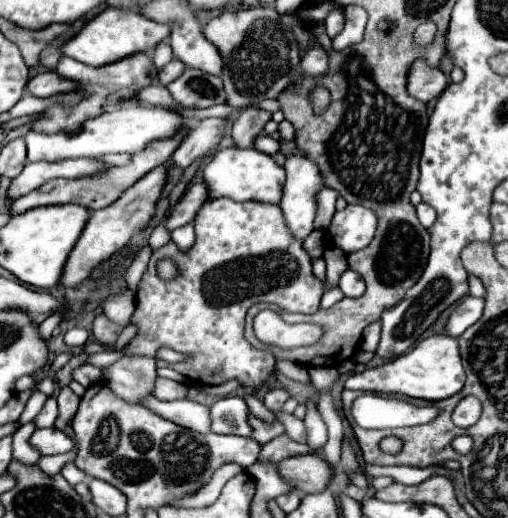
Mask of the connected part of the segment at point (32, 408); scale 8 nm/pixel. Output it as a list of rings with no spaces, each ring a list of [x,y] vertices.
[[[34,391],[34,393],[30,395],[30,399],[28,399],[22,415],[20,415],[20,423],[30,423],[30,421],[40,413],[44,401],[46,401],[46,395],[44,395],[42,391]]]

